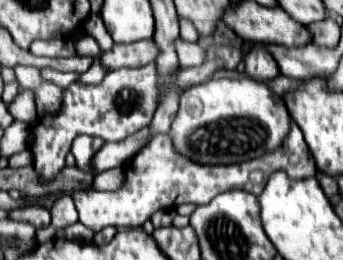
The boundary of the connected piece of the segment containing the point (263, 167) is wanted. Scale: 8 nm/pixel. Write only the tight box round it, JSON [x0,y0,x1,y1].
[72,121,317,231]

